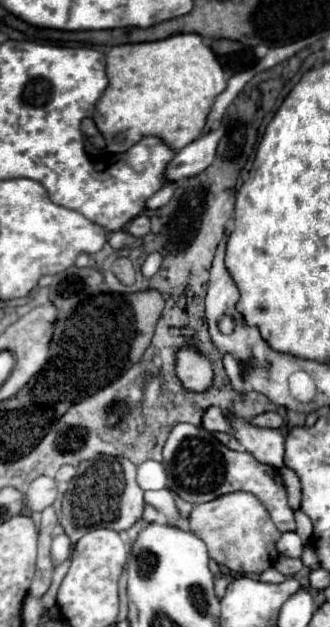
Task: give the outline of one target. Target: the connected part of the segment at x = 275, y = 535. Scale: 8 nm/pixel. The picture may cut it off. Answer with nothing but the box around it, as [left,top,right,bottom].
[188,492,282,574]

